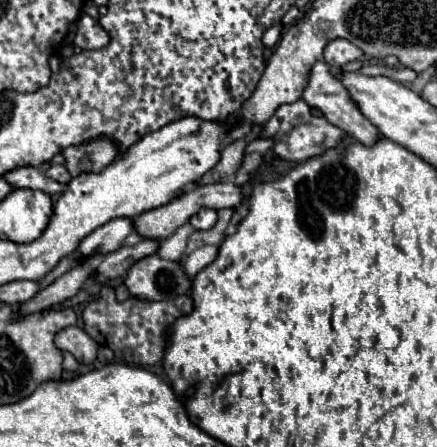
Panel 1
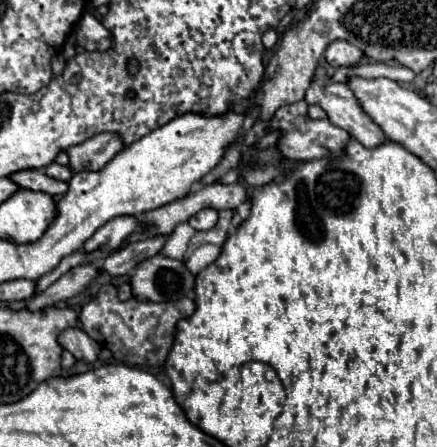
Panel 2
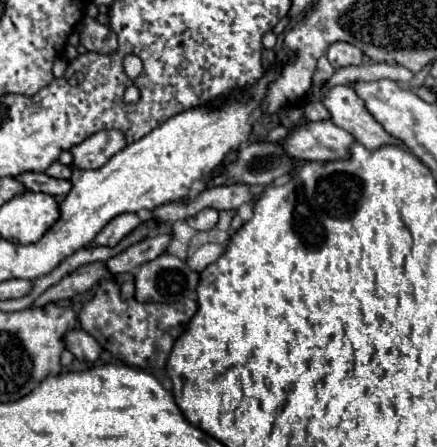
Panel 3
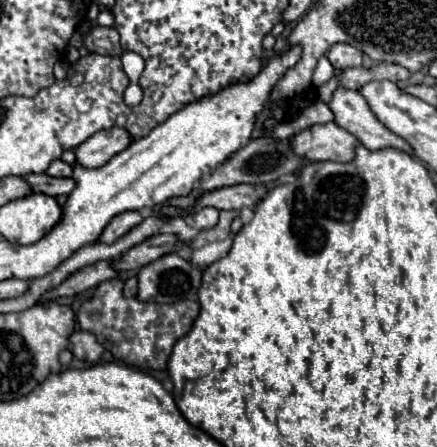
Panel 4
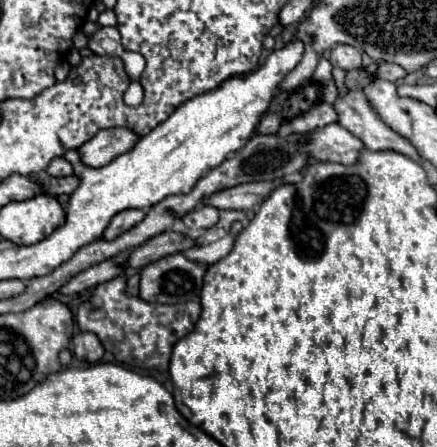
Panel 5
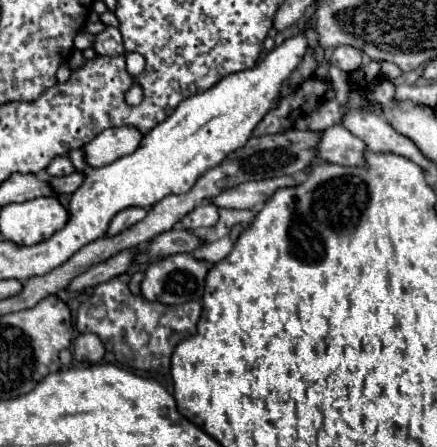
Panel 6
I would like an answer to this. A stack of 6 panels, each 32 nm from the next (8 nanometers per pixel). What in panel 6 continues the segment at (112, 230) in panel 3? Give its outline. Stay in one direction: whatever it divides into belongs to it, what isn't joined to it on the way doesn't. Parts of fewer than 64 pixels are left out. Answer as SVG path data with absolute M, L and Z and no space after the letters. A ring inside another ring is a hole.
M126 208L126 210L118 212L112 218L106 236L116 236L116 232L124 232L124 228L130 228L132 224L140 222L144 216L146 216L146 210L144 208Z

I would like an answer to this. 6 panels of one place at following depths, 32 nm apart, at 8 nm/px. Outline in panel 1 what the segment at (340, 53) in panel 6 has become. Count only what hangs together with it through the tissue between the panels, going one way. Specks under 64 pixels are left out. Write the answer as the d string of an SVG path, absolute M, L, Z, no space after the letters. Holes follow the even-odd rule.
M336 38L324 48L324 62L328 62L332 68L342 68L344 64L362 58L362 54L364 52L358 46L354 46L350 40Z

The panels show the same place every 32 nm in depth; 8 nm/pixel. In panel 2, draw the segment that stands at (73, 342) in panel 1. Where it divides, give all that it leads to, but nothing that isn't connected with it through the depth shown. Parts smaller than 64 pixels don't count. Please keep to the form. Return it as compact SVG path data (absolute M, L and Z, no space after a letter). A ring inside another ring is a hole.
M66 328L60 336L58 342L64 350L72 352L76 356L76 360L82 362L94 362L98 358L98 350L100 346L80 328Z

